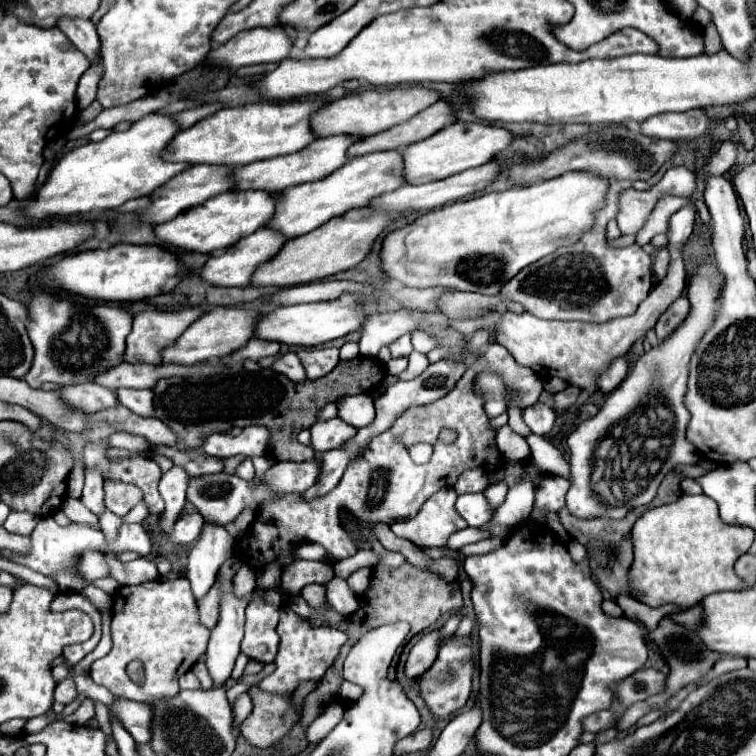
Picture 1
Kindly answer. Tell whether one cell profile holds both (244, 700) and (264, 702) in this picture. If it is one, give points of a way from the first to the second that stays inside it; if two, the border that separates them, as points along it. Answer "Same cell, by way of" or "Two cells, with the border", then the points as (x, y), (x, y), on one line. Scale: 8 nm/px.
Two cells, with the border (239, 735), (241, 723), (253, 712), (254, 703), (248, 692)

